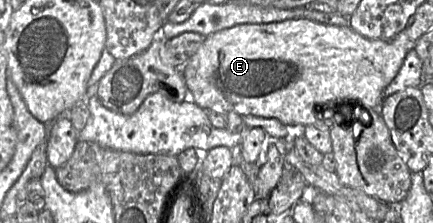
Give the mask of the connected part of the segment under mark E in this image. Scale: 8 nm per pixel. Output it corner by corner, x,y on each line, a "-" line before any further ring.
309,19
240,24
207,36
181,72
192,102
204,110
276,118
292,131
315,123
324,123
330,128
343,122
337,116
341,110
362,106
379,111
384,89
398,74
413,47
406,28
391,40
378,40
368,39
349,26
328,25

